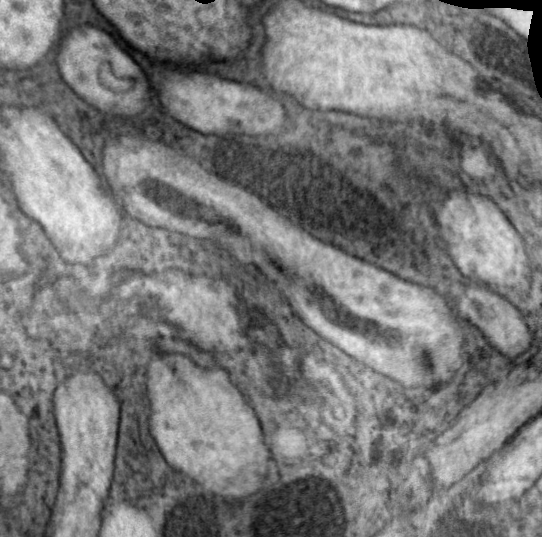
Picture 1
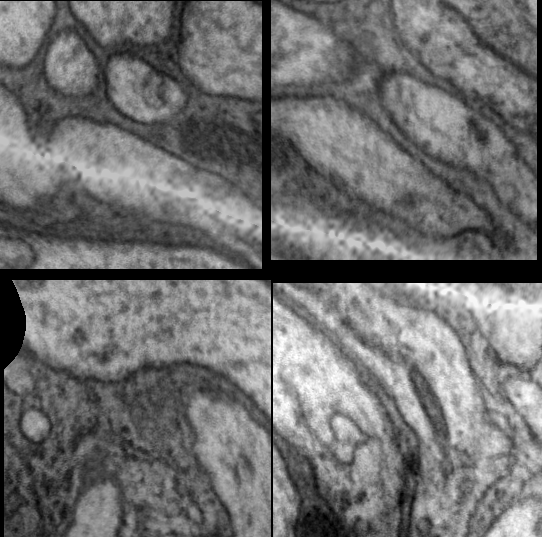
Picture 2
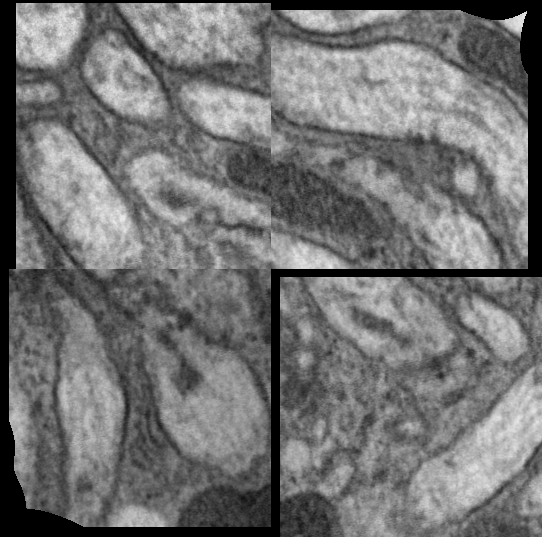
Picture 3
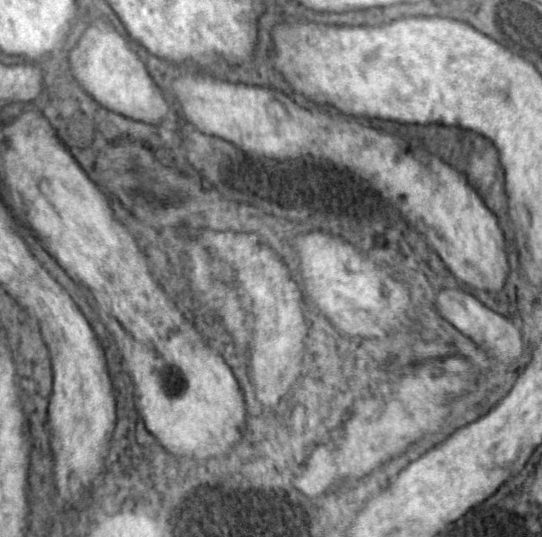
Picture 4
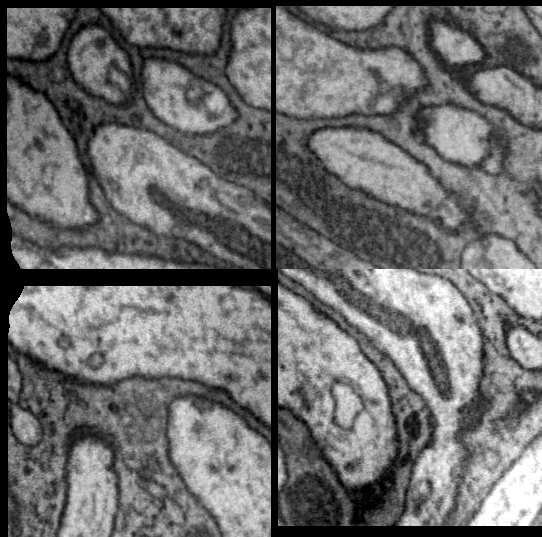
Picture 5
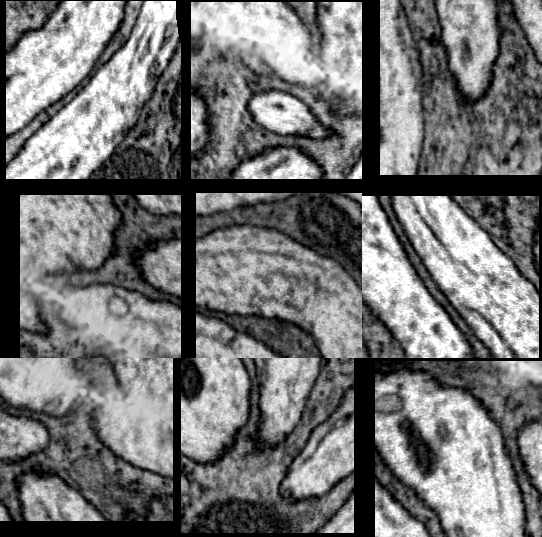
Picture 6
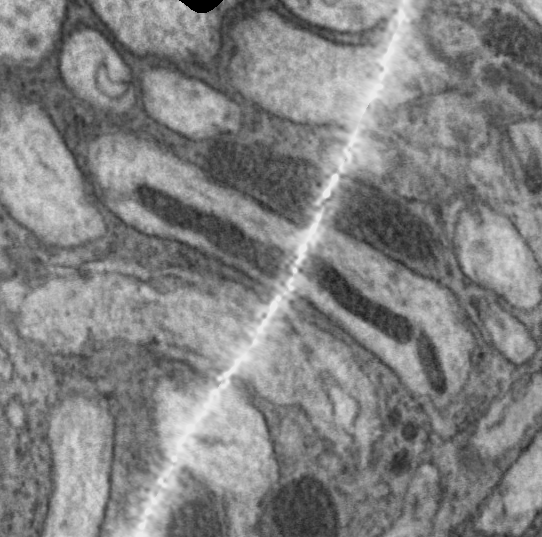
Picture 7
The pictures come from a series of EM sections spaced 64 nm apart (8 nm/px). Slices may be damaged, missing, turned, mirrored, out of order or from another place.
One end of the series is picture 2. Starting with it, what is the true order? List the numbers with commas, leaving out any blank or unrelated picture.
2, 5, 7, 1, 3, 4, 6

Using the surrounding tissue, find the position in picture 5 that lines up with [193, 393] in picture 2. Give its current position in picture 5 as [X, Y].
[184, 406]

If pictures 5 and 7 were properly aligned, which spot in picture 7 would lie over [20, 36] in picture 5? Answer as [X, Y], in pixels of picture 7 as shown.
[11, 35]

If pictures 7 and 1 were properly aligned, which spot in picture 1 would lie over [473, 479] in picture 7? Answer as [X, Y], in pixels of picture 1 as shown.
[458, 470]

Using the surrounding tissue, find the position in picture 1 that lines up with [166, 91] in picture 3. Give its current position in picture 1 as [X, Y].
[156, 91]

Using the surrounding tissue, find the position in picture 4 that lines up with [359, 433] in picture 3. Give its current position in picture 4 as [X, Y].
[339, 428]

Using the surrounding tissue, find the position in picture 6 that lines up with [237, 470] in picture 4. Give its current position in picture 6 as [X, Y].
[246, 483]

